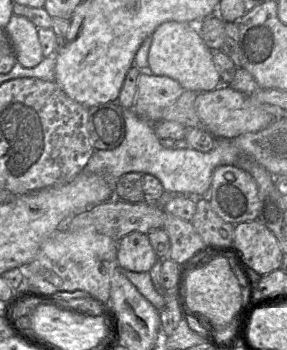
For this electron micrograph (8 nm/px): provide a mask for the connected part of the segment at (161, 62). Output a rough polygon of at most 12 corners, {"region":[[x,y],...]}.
{"region":[[161,24],[148,68],[185,91],[221,86],[196,24]]}

